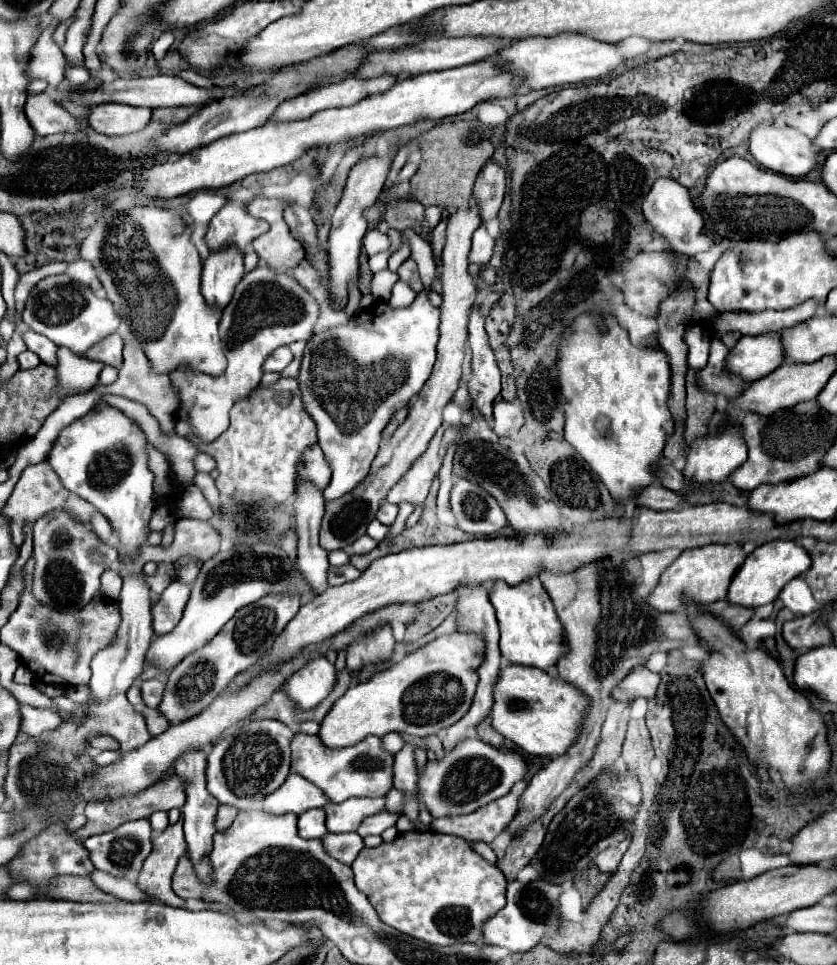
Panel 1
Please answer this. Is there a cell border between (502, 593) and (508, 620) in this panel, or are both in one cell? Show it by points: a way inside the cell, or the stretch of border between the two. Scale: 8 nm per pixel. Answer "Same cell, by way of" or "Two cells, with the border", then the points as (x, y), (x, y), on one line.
Same cell, by way of (514, 614)

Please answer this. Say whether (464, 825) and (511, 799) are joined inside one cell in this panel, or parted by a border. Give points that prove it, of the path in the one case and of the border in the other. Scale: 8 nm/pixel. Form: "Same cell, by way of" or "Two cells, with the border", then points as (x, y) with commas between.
Same cell, by way of (502, 819)

